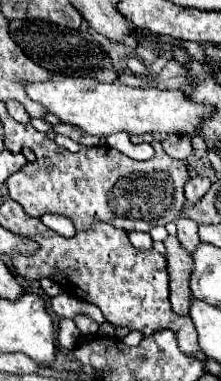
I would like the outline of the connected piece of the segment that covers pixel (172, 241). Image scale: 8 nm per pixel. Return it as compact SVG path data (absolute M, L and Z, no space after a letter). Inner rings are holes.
M167 236L163 242L167 252L167 272L169 272L169 290L171 290L171 306L177 314L189 314L189 274L193 268L191 254L181 246L181 242L175 236Z

